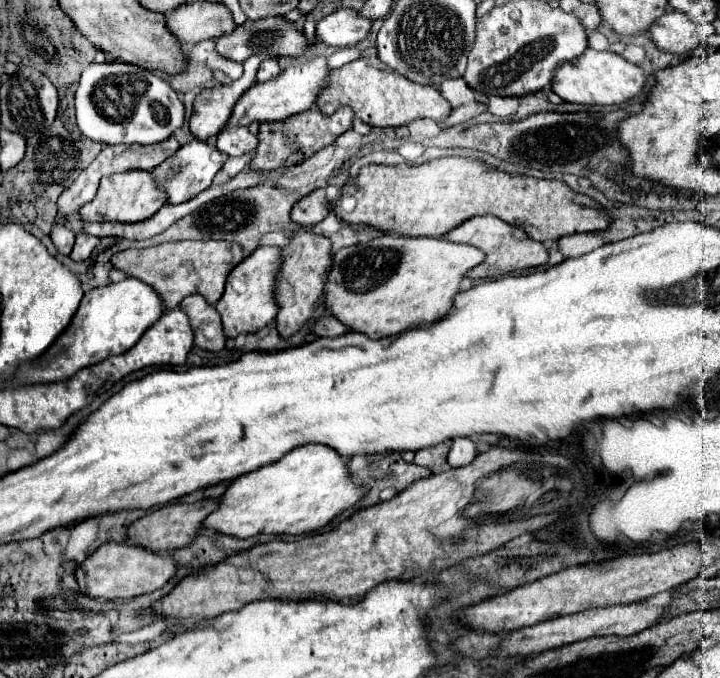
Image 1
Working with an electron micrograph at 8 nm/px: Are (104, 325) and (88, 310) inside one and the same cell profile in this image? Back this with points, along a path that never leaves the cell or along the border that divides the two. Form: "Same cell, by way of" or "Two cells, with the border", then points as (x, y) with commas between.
Same cell, by way of (95, 316)

